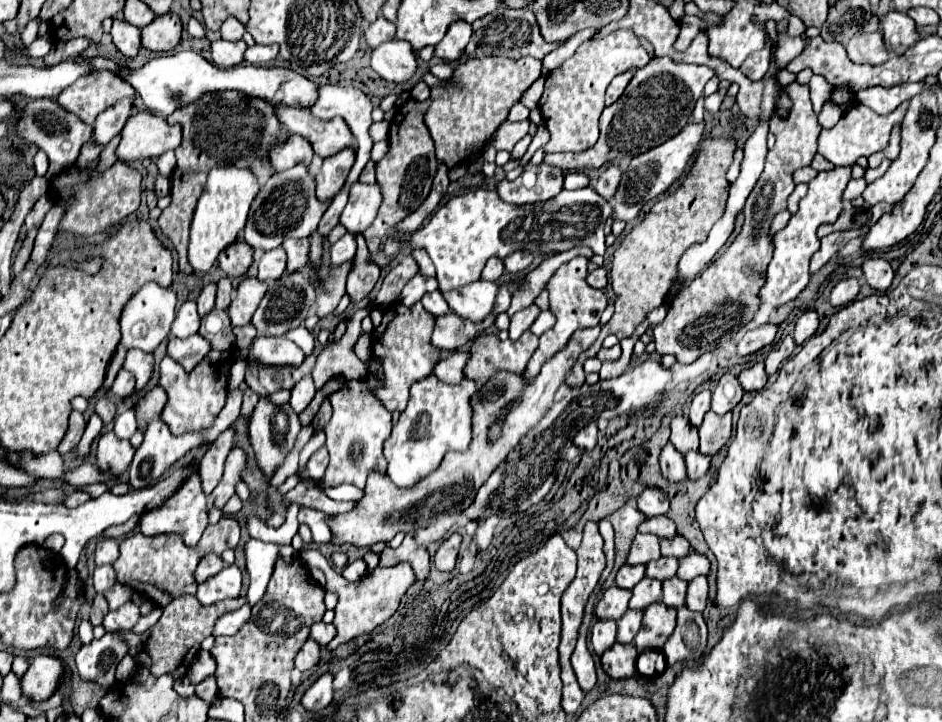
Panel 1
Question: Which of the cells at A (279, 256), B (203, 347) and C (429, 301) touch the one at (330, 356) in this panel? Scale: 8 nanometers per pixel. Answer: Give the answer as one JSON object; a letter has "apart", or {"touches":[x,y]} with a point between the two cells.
{"A":"apart","B":"apart","C":"apart"}

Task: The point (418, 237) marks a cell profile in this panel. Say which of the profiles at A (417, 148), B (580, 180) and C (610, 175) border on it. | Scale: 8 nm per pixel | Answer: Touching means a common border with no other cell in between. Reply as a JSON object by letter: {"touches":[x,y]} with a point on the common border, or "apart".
{"A":{"touches":[386,235]},"B":{"touches":[576,188]},"C":{"touches":[600,194]}}

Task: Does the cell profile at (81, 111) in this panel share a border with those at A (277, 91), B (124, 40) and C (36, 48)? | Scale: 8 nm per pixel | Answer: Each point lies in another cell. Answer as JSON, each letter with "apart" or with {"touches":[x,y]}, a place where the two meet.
{"A":{"touches":[128,82]},"B":"apart","C":"apart"}

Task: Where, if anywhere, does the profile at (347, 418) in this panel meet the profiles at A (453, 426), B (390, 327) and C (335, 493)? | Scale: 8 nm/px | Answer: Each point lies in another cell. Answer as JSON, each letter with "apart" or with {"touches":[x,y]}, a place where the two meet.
{"A":{"touches":[382,451]},"B":{"touches":[376,397]},"C":{"touches":[342,484]}}

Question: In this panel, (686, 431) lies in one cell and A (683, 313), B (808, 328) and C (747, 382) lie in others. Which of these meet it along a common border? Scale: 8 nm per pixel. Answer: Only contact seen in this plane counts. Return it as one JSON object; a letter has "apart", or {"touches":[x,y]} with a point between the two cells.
{"A":"apart","B":"apart","C":"apart"}

